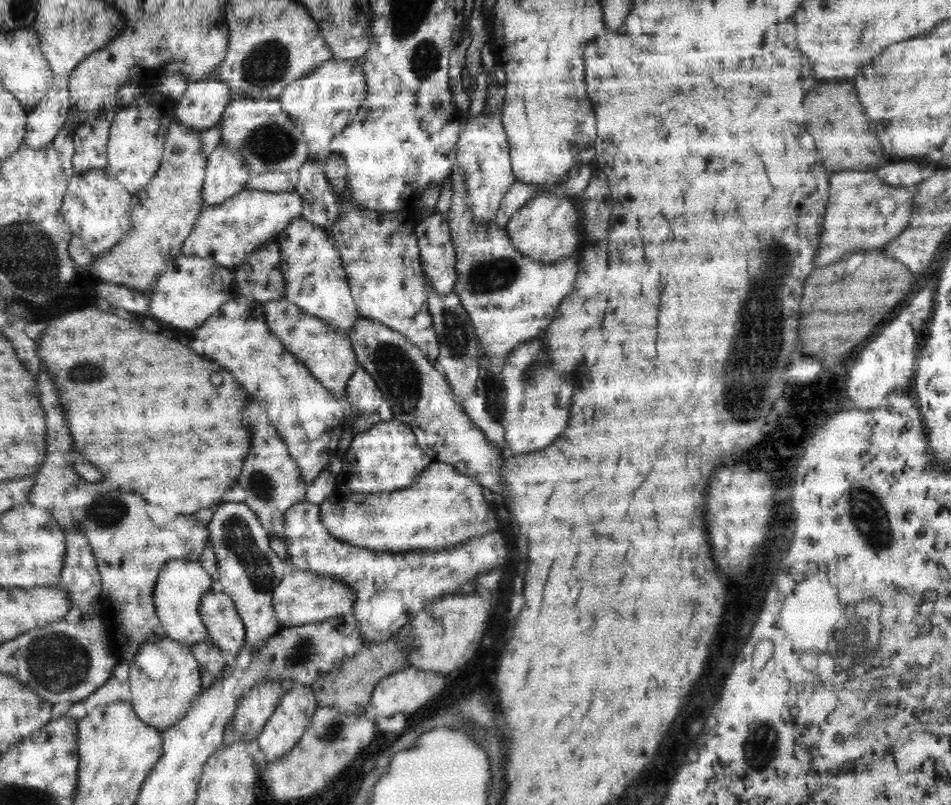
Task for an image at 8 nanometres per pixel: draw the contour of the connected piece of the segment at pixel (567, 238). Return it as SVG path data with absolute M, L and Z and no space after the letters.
M546 191L534 195L518 212L514 213L506 224L506 230L514 247L523 256L536 262L554 264L556 260L579 255L580 220L576 200L570 199L568 195Z

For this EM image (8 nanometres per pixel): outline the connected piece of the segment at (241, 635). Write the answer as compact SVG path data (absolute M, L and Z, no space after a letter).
M211 591L202 598L199 611L208 631L208 640L222 651L227 664L234 666L236 656L247 642L244 623L232 597L224 591Z

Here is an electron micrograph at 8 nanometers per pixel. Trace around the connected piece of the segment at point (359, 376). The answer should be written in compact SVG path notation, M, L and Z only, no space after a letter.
M360 366L347 382L345 399L360 413L376 413L382 404L382 392L374 377Z

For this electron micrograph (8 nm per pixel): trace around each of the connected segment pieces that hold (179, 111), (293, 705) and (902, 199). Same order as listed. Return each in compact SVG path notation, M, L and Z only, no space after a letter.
M215 75L202 81L189 80L184 96L177 100L176 119L186 127L194 129L194 131L205 131L220 121L233 93L235 92L230 88L230 85L224 83Z
M295 683L289 685L284 698L278 702L276 711L257 738L258 743L260 743L260 750L264 752L265 760L268 763L284 758L300 742L318 707L314 691L310 689L310 685L298 685Z
M868 171L868 172L838 172L838 174L834 174L832 178L830 178L830 200L828 200L825 210L825 216L824 216L824 222L822 226L822 230L820 232L820 244L818 246L818 252L816 252L816 256L814 259L814 268L820 268L825 267L826 265L829 265L830 263L835 263L836 261L839 261L842 259L844 255L847 255L848 253L851 254L851 252L864 252L870 251L870 250L880 250L880 246L884 246L884 244L888 244L890 240L894 240L896 236L900 236L900 232L904 232L906 228L908 228L908 224L910 224L910 218L912 218L912 204L914 204L914 190L918 188L918 186L914 188L896 188L896 186L892 186L888 183L885 183L884 180L880 179L878 175L876 175L875 171Z

